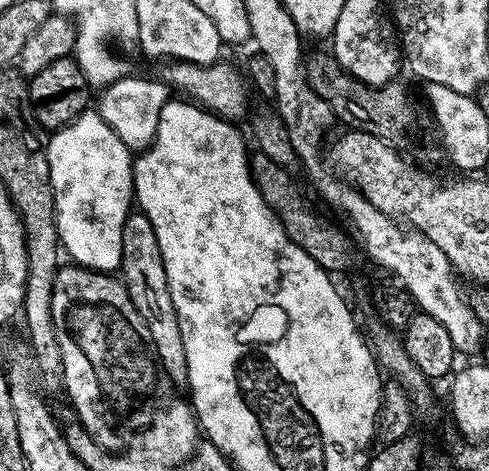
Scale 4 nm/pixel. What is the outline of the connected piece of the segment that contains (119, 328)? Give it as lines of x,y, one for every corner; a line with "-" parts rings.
60,264
57,275
53,279
53,303
51,306
53,307
53,327
57,331
57,343
61,347
61,359
63,360
61,378
63,377
63,385
67,388
67,393
71,396
76,411
79,412
78,422
102,449
106,451
122,450
128,444
127,437
133,435
135,437
140,431
150,426
152,416
160,404
158,401
166,395
167,389
169,390
167,373
163,370
163,364
159,362
159,356
153,347
153,335
149,335
149,327
145,327
145,319
141,319
141,315
137,315
137,307
133,307
133,299
129,299
127,289
118,276
104,275
94,269
84,269
82,265

